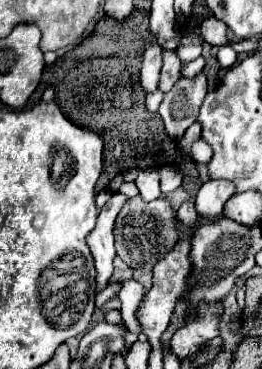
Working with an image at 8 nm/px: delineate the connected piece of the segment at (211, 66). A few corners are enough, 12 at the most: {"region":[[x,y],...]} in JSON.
{"region":[[203,41],[205,75],[209,89],[219,85],[219,63],[211,55],[211,45]]}

